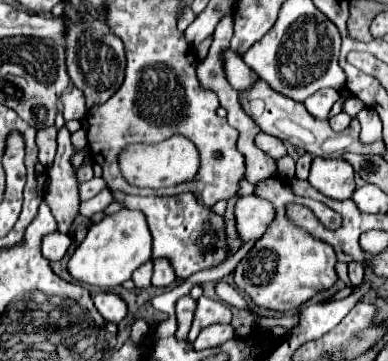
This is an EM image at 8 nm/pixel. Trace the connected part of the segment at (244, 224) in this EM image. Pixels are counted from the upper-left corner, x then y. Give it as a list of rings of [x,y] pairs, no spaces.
[[[255,195],[241,197],[235,203],[235,221],[243,243],[259,239],[265,233],[267,225],[273,221],[273,205]]]

